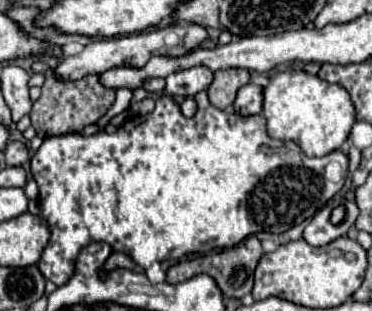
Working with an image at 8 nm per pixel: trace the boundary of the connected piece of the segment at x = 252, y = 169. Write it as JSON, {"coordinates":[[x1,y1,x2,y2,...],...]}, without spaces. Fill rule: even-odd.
{"coordinates":[[201,91,195,95,195,103,197,103,197,113,193,117,185,117,181,113,181,105,171,97,171,95,161,95,157,99,157,107,153,109,153,113,147,115,135,115,131,119,127,119,115,133,105,133,99,131,91,137,83,137,79,133,69,133,69,135,59,135,59,137,47,137,43,139,43,145,37,149,37,153,31,157,31,173,39,185,39,209,41,209,41,217,47,221,49,225,49,241,41,253,39,259,39,269,45,275,45,279,53,281,57,287,65,285,69,281,69,277,73,277,75,273,75,261,77,255,81,251,81,247,89,245,89,241,103,241,109,243,115,251,123,251,125,255,129,255,135,263,139,263,143,269,149,267,155,261,165,261,165,259,179,259,183,255,189,253,197,253,203,247,211,247,211,249,221,249,221,247,233,247,237,243,241,243,247,235,259,233,259,231,267,231,267,233,283,233,287,229,291,229,293,225,299,225,307,219,311,219,339,189,341,185,337,183,329,183,323,179,323,169,329,161,337,161,341,163,343,169,347,169,347,155,343,155,341,151,333,151,329,155,323,157,307,157,303,155,303,151,293,143,293,141,281,141,281,139,273,139,267,135,267,129,263,125,263,115,239,115,239,113,227,113,221,111,217,107,213,107,207,99,207,93]]}

